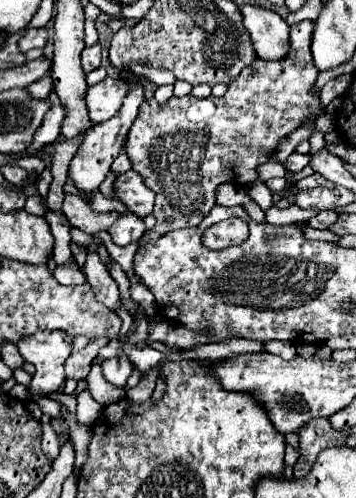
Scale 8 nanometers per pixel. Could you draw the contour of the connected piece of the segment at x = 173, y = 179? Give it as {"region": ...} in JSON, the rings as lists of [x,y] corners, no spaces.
{"region":[[[299,21],[291,25],[289,33],[289,53],[277,61],[265,61],[257,57],[249,67],[245,67],[237,79],[229,83],[229,89],[223,97],[209,95],[207,99],[197,99],[193,95],[173,97],[167,105],[157,105],[157,101],[145,101],[139,109],[135,123],[129,129],[125,151],[133,163],[133,169],[145,179],[145,185],[157,193],[155,211],[157,225],[147,231],[139,245],[161,239],[165,233],[181,227],[195,227],[209,211],[215,207],[215,195],[219,185],[237,183],[241,187],[259,181],[257,167],[267,163],[277,151],[277,145],[283,137],[301,127],[307,115],[319,115],[319,99],[313,95],[313,85],[317,79],[317,69],[311,59],[311,37],[315,21]]]}

